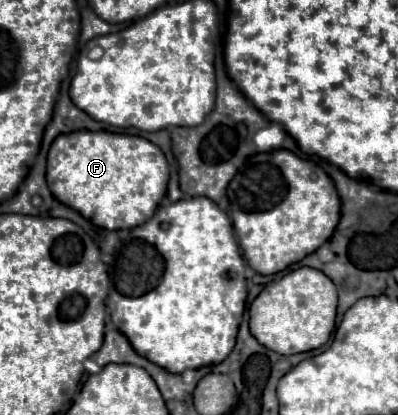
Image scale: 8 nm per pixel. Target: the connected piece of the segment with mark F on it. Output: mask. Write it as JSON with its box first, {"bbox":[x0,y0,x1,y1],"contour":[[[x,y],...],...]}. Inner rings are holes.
{"bbox":[47,131,169,229],"contour":[[[73,131],[59,135],[47,155],[47,185],[67,207],[103,229],[133,229],[153,217],[167,193],[169,165],[163,151],[137,135]]]}

